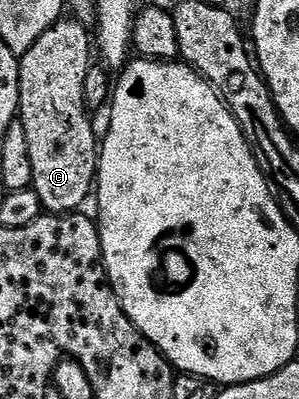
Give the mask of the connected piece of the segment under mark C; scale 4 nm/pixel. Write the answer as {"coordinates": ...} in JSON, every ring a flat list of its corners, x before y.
{"coordinates":[[73,18,57,20,40,38,36,46,22,55,18,61,20,94,18,116,28,138,28,154,32,154,33,189,40,198,43,209,50,214,74,214,86,199,91,199,98,178,99,137,94,137,94,124,86,106,85,80,92,65,92,36,87,25]]}

